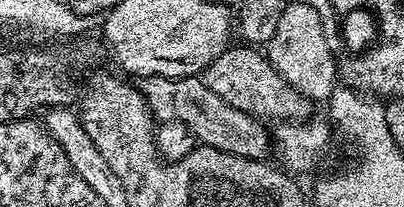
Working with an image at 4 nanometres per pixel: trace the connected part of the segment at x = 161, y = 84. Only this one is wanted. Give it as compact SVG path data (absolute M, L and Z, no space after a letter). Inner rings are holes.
M149 76L142 79L141 89L156 123L181 120L181 124L185 124L193 132L196 143L229 152L238 158L263 160L268 157L266 154L273 150L272 135L266 130L268 127L260 119L241 112L241 108L225 104L225 100L221 100L221 96L217 96L217 92L213 92L213 88L209 88L202 77Z

